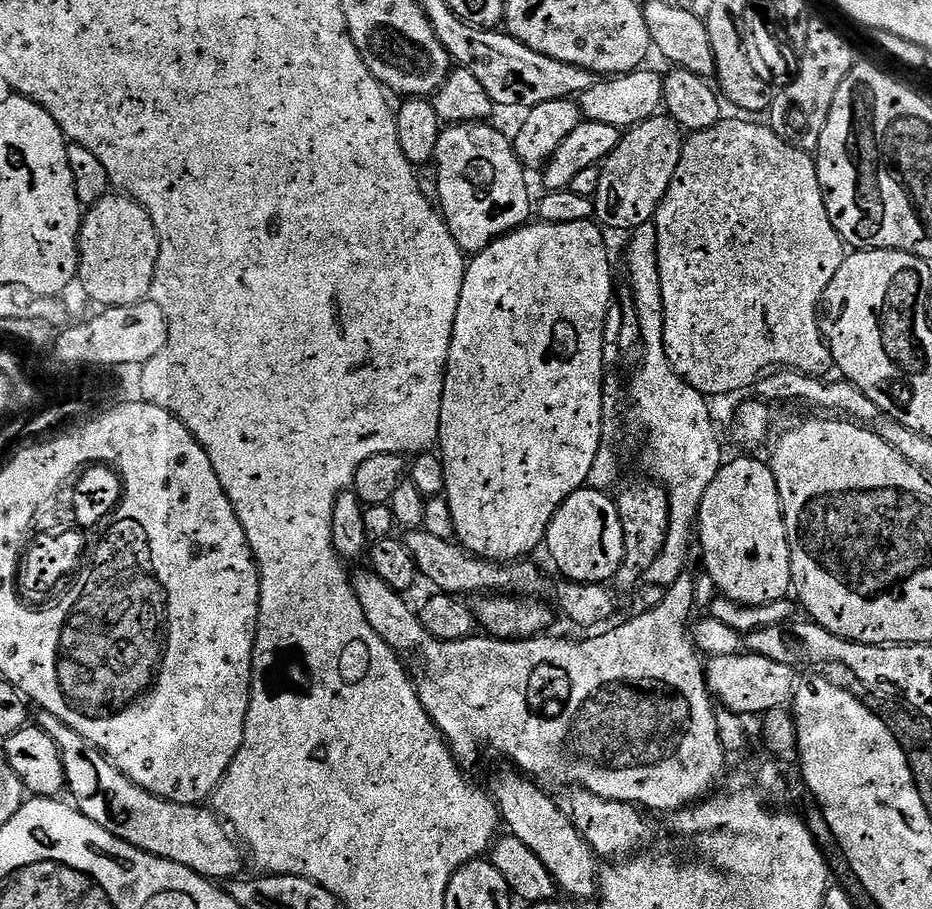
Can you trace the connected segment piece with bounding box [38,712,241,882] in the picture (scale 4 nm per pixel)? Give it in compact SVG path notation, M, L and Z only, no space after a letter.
M40 712L38 718L38 726L50 734L50 738L54 738L60 751L62 766L66 770L67 795L72 795L71 803L82 815L90 818L90 822L102 826L102 830L138 850L178 866L186 866L207 880L227 882L241 875L240 860L236 857L237 841L215 811L204 806L170 802L150 794L126 778L126 774L118 771L107 756L86 742L86 738L54 718L54 714Z

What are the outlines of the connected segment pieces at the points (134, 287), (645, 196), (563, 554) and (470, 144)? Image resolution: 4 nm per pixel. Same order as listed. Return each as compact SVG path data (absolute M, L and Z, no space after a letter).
M109 194L104 196L98 203L91 205L83 213L80 222L80 266L78 269L78 284L84 287L84 292L93 300L94 303L100 304L104 308L121 308L131 304L139 304L140 301L149 299L152 295L152 283L154 282L154 270L158 266L158 234L154 222L150 222L150 214L136 200L127 194Z
M667 114L651 116L646 122L627 129L616 149L599 165L595 219L605 229L631 230L653 223L658 206L674 178L674 170L678 170L684 142L680 125Z
M582 487L554 514L554 518L548 527L546 537L546 549L552 555L552 560L556 563L556 568L561 572L565 581L574 584L602 584L607 585L616 580L616 571L624 564L624 535L622 534L622 522L616 509L615 499L607 491Z
M488 122L447 125L440 133L434 157L440 195L438 208L454 242L458 242L466 254L480 252L486 245L493 244L499 236L529 223L534 212L533 201L528 201L528 180L524 177L526 169L516 156L513 141L509 137L507 140L498 129L491 128L490 125Z

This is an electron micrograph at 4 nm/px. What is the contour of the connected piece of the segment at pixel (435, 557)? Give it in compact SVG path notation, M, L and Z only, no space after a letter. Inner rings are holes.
M412 530L403 537L404 545L414 558L416 571L433 584L433 589L457 598L467 597L467 592L475 594L536 594L543 586L544 580L532 562L497 562L481 560L471 552L460 547L452 540L434 538L434 534L423 530Z

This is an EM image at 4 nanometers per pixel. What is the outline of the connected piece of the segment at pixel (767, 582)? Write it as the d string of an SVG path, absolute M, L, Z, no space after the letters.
M744 454L741 460L725 463L710 482L700 503L698 540L704 551L703 571L713 580L719 595L736 604L769 604L785 599L792 588L792 555L784 525L784 511L771 467L760 460L751 460Z

